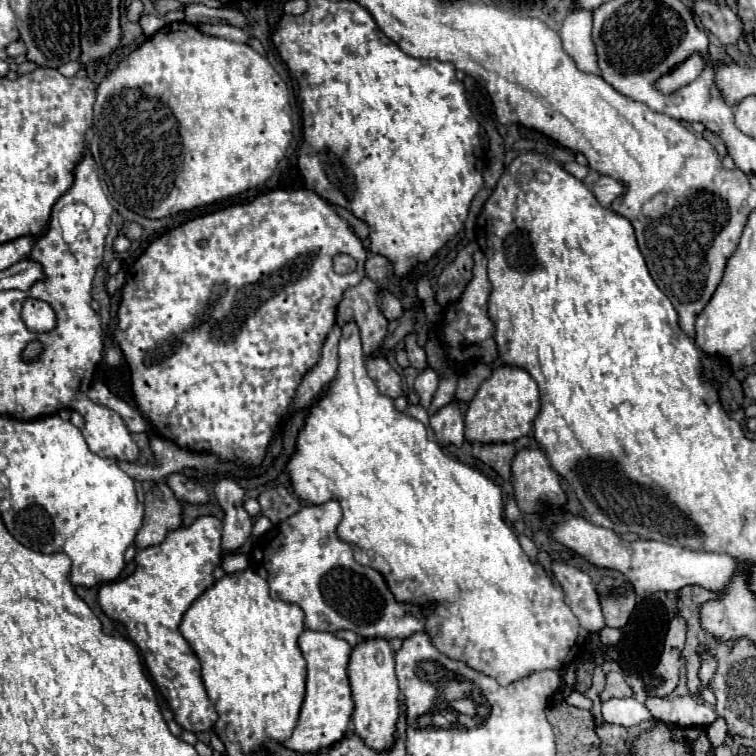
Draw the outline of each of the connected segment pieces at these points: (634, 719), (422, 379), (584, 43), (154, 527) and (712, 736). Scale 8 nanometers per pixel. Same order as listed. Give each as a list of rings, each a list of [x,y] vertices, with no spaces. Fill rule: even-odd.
[[[609,698],[607,700],[607,722],[619,726],[637,726],[643,720],[651,720],[651,712],[645,704],[629,698]]]
[[[425,368],[425,370],[417,376],[417,380],[415,380],[415,390],[417,390],[417,394],[419,394],[419,404],[421,404],[423,408],[427,408],[427,406],[431,404],[437,386],[439,386],[439,374],[437,374],[437,370],[433,370],[433,368]]]
[[[571,10],[559,34],[563,38],[563,48],[577,66],[583,72],[599,74],[599,68],[595,68],[595,46],[591,44],[591,12]]]
[[[155,484],[153,490],[145,494],[145,520],[143,528],[135,538],[135,548],[147,548],[151,544],[161,544],[169,530],[181,526],[181,504],[173,498],[167,484]]]
[[[719,718],[719,720],[715,720],[715,722],[709,726],[707,738],[711,740],[713,748],[717,748],[717,746],[723,746],[723,744],[725,744],[725,736],[727,736],[727,724],[725,724],[723,718]]]

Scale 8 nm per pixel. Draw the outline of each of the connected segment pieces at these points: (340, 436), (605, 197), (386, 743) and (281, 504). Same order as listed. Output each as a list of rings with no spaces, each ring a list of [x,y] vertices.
[[[347,322],[343,326],[343,336],[339,342],[339,370],[337,370],[337,378],[329,384],[327,394],[317,400],[309,412],[309,418],[303,426],[303,430],[299,432],[297,438],[297,452],[293,454],[289,466],[289,476],[293,482],[293,490],[299,498],[307,500],[309,504],[325,504],[327,500],[339,500],[341,508],[343,508],[343,520],[337,528],[337,534],[343,542],[351,544],[353,550],[357,552],[357,562],[363,566],[371,566],[377,572],[383,574],[389,590],[393,592],[397,602],[403,604],[411,604],[411,606],[419,606],[425,608],[429,604],[437,604],[443,608],[445,614],[427,614],[425,616],[425,632],[429,636],[429,640],[433,642],[433,646],[459,662],[465,662],[467,666],[471,666],[477,672],[483,672],[491,678],[495,678],[499,684],[507,686],[511,682],[517,682],[533,672],[541,672],[541,670],[561,670],[565,664],[569,664],[571,660],[575,660],[581,654],[581,646],[585,644],[585,632],[579,626],[577,616],[571,612],[571,608],[565,604],[563,600],[563,590],[561,586],[553,584],[551,576],[545,572],[545,568],[539,562],[531,562],[531,558],[523,552],[521,544],[517,542],[515,532],[511,530],[511,526],[507,526],[505,516],[503,516],[503,494],[501,488],[497,484],[493,484],[485,474],[477,472],[475,468],[449,458],[441,446],[437,442],[431,442],[427,428],[403,414],[397,412],[393,406],[393,400],[389,396],[383,396],[377,392],[375,382],[367,376],[365,372],[365,354],[363,354],[363,346],[361,346],[361,336],[359,336],[359,326],[355,322]]]
[[[601,176],[601,178],[593,184],[593,194],[595,194],[595,198],[599,200],[599,204],[601,204],[603,208],[609,208],[611,202],[613,202],[617,196],[623,194],[623,186],[621,186],[621,182],[617,182],[617,180],[609,178],[609,176]]]
[[[365,640],[357,644],[349,660],[349,680],[355,700],[353,728],[355,734],[373,750],[387,752],[395,744],[395,730],[401,716],[399,686],[395,676],[395,658],[387,640]]]
[[[283,486],[265,488],[259,494],[259,504],[261,504],[261,514],[267,516],[273,524],[287,520],[291,512],[297,512],[301,508],[301,502],[295,496],[291,496],[289,490]]]

